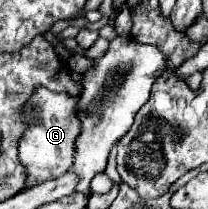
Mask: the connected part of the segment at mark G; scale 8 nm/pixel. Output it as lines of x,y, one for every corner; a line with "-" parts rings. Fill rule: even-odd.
36,87
32,97
18,109
18,115
22,115
22,123
26,125
26,131
18,143
18,151
20,161
26,167
28,187
58,179
72,169
76,155
76,139
82,133
82,121
78,119
78,99
78,95
54,93
46,87

